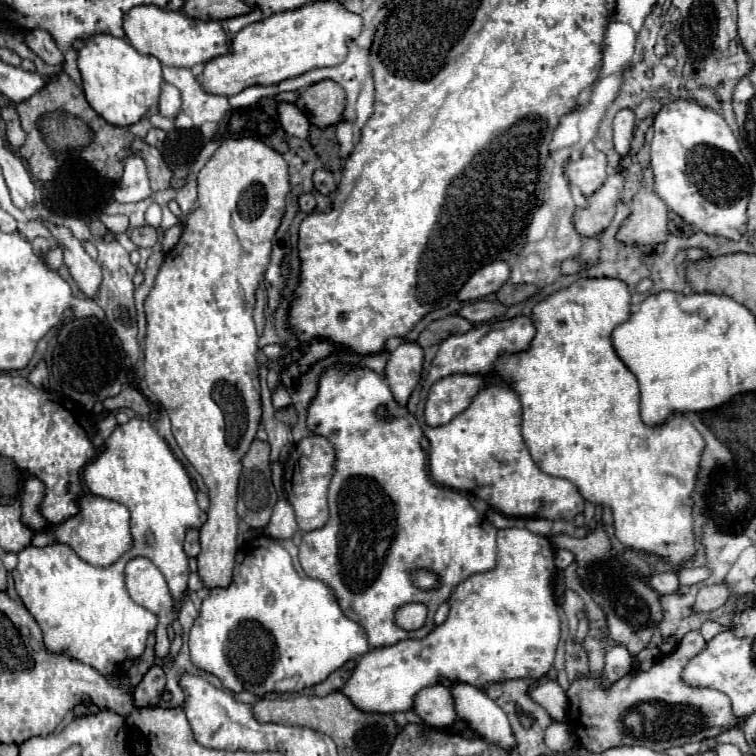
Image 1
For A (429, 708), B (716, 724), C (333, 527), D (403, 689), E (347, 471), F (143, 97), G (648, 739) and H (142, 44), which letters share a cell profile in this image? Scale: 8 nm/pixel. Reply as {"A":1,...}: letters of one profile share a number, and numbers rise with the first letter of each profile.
{"A":1,"B":2,"C":3,"D":4,"E":3,"F":5,"G":2,"H":6}

